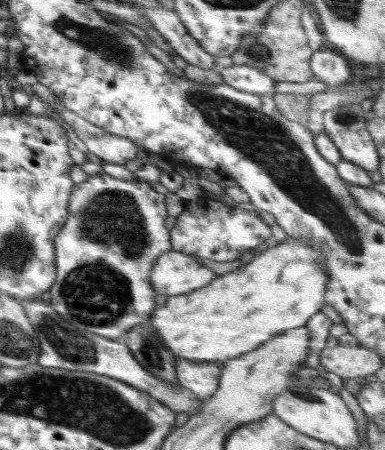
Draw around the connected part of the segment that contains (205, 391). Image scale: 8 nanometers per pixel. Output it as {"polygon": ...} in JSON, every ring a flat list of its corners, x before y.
{"polygon":[[176,357,175,373,180,387,190,390,194,398,204,401,216,392,221,369,213,362,190,362]]}

